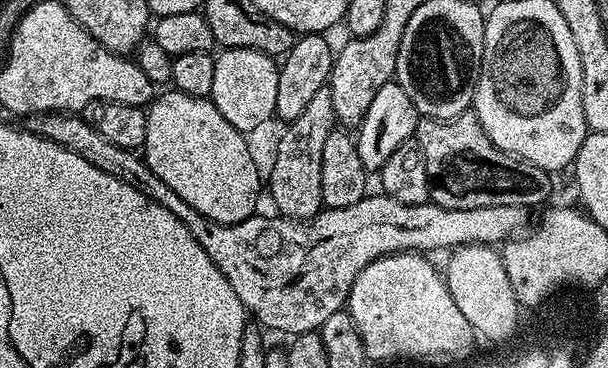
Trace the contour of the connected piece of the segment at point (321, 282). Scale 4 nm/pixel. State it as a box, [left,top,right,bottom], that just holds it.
[30,113,528,337]

